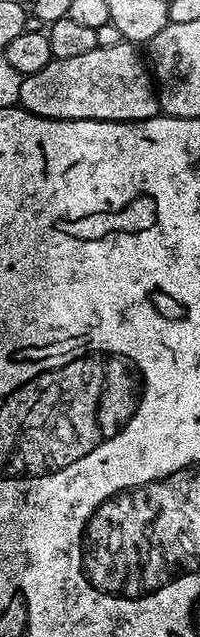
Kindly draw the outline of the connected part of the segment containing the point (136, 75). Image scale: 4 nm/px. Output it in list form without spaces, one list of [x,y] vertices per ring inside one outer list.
[[[121,40],[113,47],[98,45],[86,55],[74,59],[52,59],[41,71],[24,77],[19,92],[19,105],[38,117],[52,117],[55,121],[144,121],[160,116],[159,94],[148,62],[138,53],[132,42]]]

